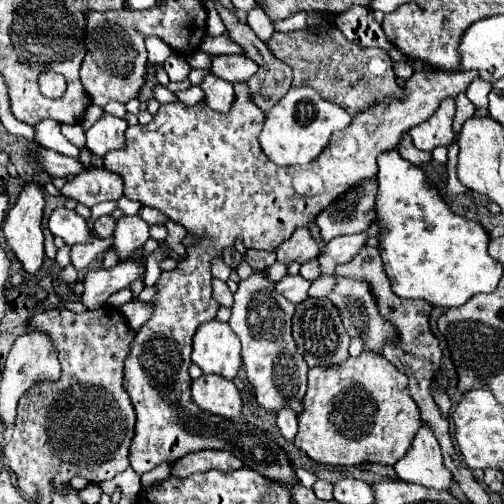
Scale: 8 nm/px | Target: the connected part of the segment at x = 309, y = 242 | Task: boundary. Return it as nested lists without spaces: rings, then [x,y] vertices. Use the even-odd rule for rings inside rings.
[[[299,228],[293,232],[293,236],[287,242],[283,242],[277,248],[275,254],[277,254],[277,260],[285,266],[291,262],[305,264],[319,256],[319,246],[307,228]]]

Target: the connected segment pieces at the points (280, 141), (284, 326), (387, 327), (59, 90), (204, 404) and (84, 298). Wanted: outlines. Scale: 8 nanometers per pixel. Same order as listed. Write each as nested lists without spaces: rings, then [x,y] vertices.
[[[291,88],[269,112],[265,126],[259,134],[259,144],[263,154],[279,166],[307,166],[313,162],[329,144],[333,132],[343,130],[351,124],[351,114],[341,106],[329,104],[313,88]]]
[[[255,272],[247,280],[241,280],[239,290],[235,292],[229,326],[241,340],[245,378],[255,390],[255,402],[269,412],[279,412],[285,406],[289,406],[293,412],[299,412],[303,410],[309,368],[303,356],[297,352],[291,336],[295,304],[277,294],[273,286],[275,284],[269,282],[263,272]]]
[[[335,276],[335,280],[337,280],[335,288],[327,294],[327,298],[339,308],[345,332],[351,338],[361,338],[363,344],[365,344],[365,350],[367,352],[375,352],[375,354],[381,354],[383,344],[397,342],[397,328],[389,320],[385,320],[381,316],[377,300],[375,300],[375,296],[371,292],[371,286],[367,286],[363,280],[355,280],[355,278]]]
[[[43,72],[43,76],[39,76],[39,90],[47,98],[61,98],[65,88],[65,78],[57,72]]]
[[[201,374],[197,380],[193,380],[191,398],[201,410],[227,420],[237,420],[243,406],[237,386],[231,380],[215,374]]]
[[[127,260],[113,268],[91,270],[83,278],[81,302],[87,310],[101,308],[111,294],[115,294],[121,288],[131,286],[135,278],[143,278],[143,276],[145,276],[145,268],[133,260]]]

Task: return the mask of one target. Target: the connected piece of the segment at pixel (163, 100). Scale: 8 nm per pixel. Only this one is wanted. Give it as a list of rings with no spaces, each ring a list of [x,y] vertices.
[[[153,86],[153,96],[155,96],[155,100],[159,102],[159,104],[167,104],[167,102],[177,102],[177,98],[175,98],[175,94],[173,92],[169,92],[165,86]]]

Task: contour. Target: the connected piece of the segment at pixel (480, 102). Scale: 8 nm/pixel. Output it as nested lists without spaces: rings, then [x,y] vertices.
[[[481,78],[475,79],[467,88],[466,96],[475,105],[477,109],[488,108],[488,94],[491,91],[492,84]]]

